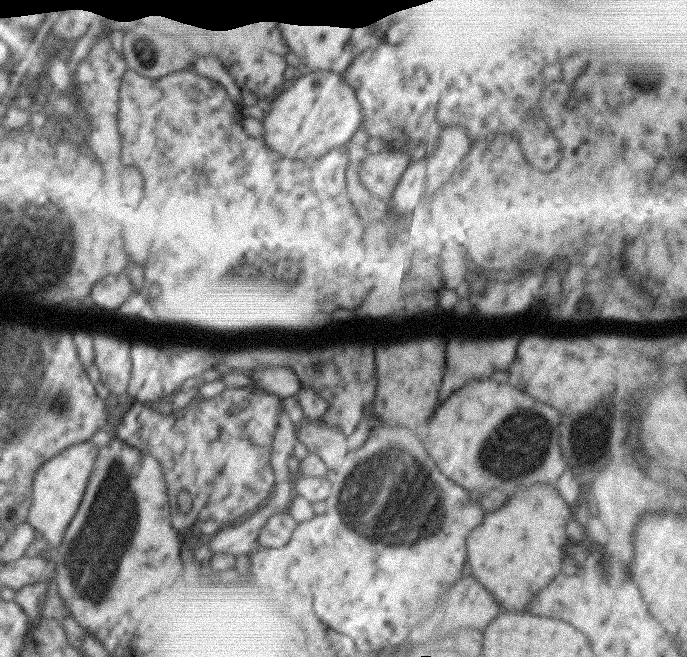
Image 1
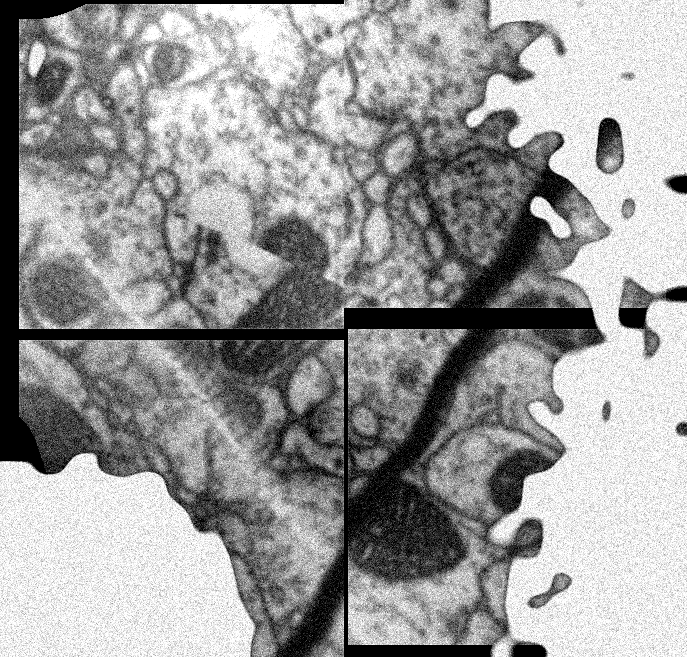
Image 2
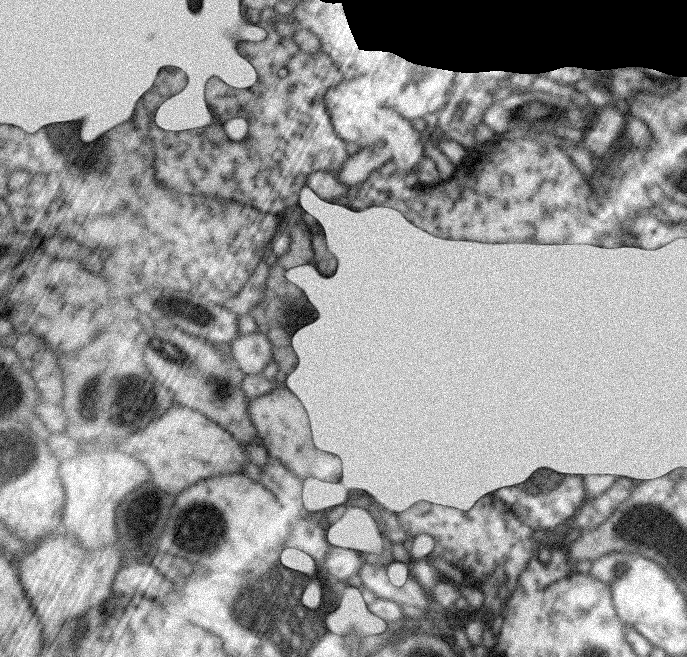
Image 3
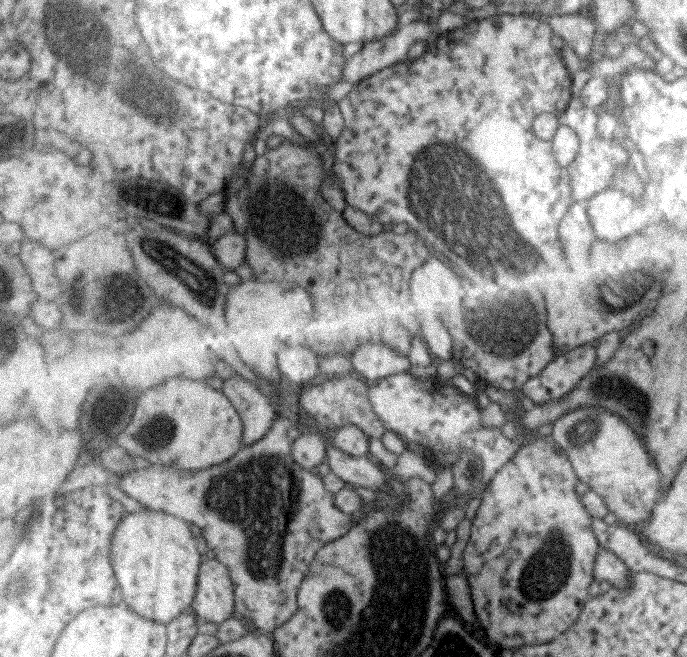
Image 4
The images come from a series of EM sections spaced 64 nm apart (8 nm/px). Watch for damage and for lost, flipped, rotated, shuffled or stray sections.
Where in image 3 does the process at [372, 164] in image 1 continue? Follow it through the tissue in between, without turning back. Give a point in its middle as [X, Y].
[359, 167]

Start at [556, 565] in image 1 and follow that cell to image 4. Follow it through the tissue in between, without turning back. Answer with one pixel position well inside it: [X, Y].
[153, 554]

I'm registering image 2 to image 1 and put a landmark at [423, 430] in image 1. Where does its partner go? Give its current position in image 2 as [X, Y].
[424, 465]

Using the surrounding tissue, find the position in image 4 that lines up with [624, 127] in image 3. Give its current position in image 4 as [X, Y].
[608, 6]

